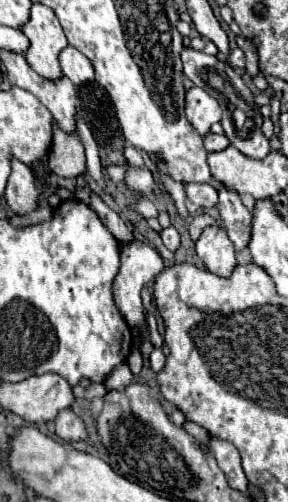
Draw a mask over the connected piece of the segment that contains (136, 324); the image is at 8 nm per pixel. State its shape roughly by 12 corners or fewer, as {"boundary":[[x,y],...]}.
{"boundary":[[136,240],[120,254],[112,292],[132,330],[138,352],[148,358],[152,342],[140,290],[164,260]]}

